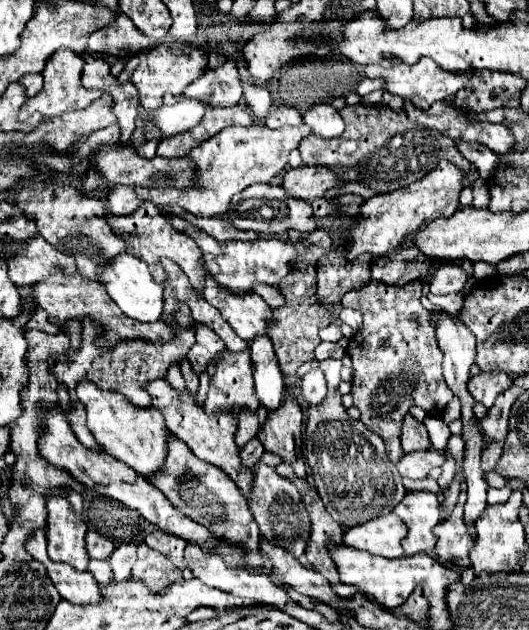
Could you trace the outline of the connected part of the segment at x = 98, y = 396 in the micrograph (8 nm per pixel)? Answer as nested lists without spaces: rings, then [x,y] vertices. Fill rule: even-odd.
[[[79,382],[77,398],[85,404],[87,410],[87,426],[93,432],[95,440],[103,446],[107,454],[125,462],[133,470],[137,470],[143,478],[153,478],[165,464],[167,458],[167,440],[171,432],[167,430],[163,416],[153,406],[147,410],[139,410],[131,406],[121,394],[103,392],[93,382]]]

